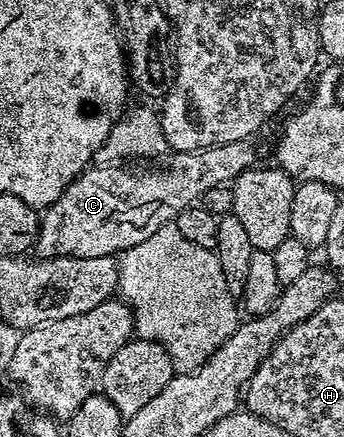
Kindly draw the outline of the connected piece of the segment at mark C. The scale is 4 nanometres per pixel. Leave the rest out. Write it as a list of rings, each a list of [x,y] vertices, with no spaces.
[[[250,139],[232,141],[228,145],[216,145],[203,151],[179,151],[171,154],[170,168],[167,171],[134,172],[130,165],[91,165],[77,175],[56,197],[52,206],[41,212],[38,220],[38,242],[36,251],[43,259],[55,259],[61,255],[72,257],[104,257],[117,256],[132,249],[132,245],[140,245],[140,241],[148,241],[156,229],[171,226],[178,214],[185,207],[193,207],[199,202],[201,195],[214,191],[217,187],[233,184],[244,171],[255,166],[254,147]]]

